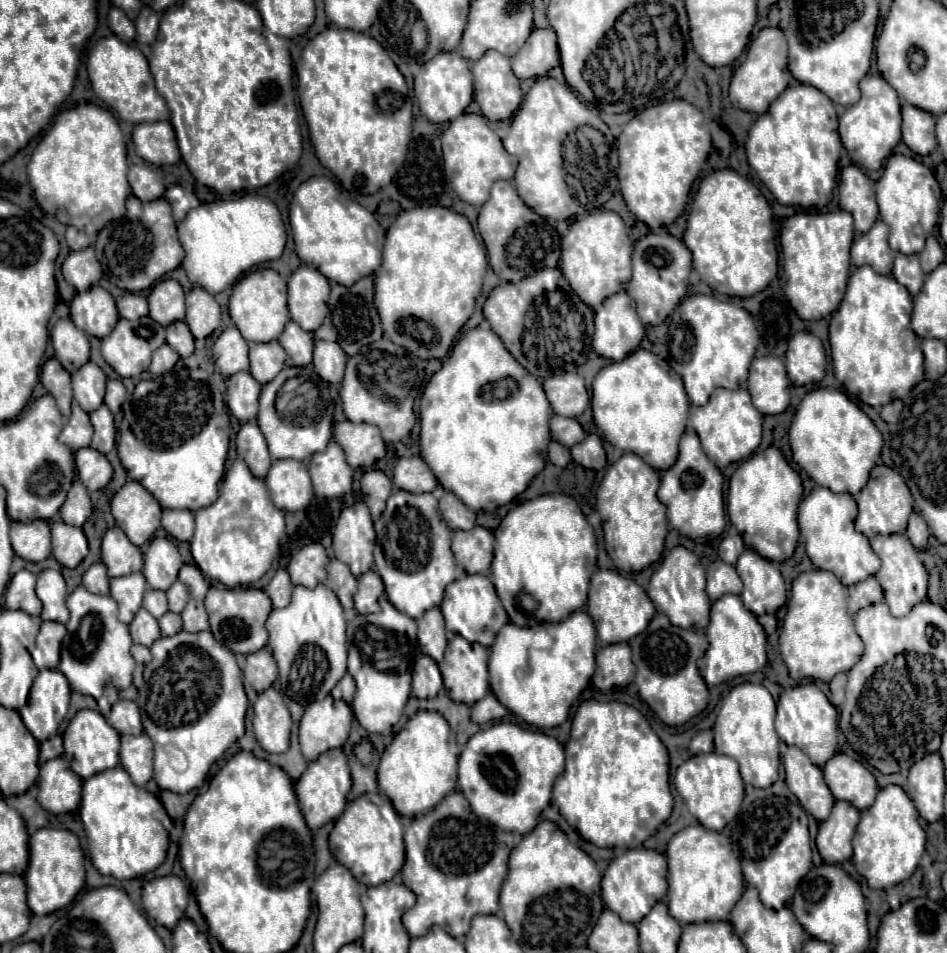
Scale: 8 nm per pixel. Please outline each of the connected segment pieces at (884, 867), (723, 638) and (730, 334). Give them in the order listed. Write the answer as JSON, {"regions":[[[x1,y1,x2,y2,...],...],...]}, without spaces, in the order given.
{"regions":[[[886,786,878,790,876,802,862,812,854,840,852,862,870,888,890,888,908,880,926,848,926,834,918,822,918,812,900,786]],[[726,594,712,604,710,624,708,624,708,650,698,668,708,686,718,686,728,678,758,672,766,666,766,632,756,620,756,616,744,608,740,596]],[[692,294,684,298,670,316,670,368,682,376,692,406,702,406,714,388,738,390,746,384,748,366,758,344,758,330,752,316,738,304,712,296]]]}

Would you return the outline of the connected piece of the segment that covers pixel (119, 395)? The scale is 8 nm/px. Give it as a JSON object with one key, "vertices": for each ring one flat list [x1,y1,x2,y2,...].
{"vertices":[[108,380,104,404,110,408,110,412,116,414,122,408,124,400,126,400,126,388,124,388,124,384,120,380]]}

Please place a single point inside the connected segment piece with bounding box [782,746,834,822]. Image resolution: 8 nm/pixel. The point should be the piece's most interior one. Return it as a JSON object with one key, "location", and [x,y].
{"location":[805,780]}

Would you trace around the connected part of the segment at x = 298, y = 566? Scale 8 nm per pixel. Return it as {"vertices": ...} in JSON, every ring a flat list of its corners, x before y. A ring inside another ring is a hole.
{"vertices":[[308,544,300,548,288,564,288,574,292,584,302,584,306,588,314,588,316,584,326,582,326,560,328,554,322,544]]}

